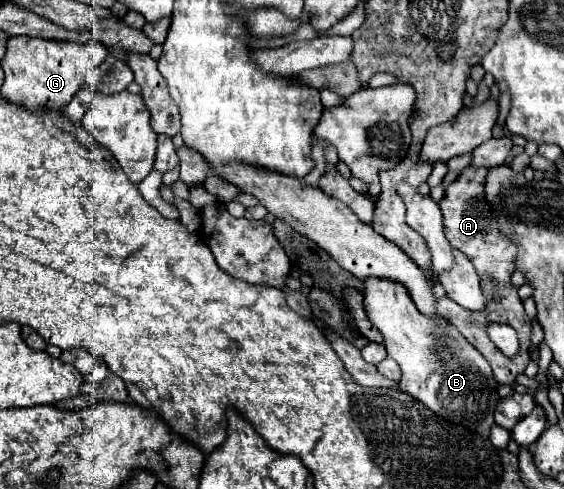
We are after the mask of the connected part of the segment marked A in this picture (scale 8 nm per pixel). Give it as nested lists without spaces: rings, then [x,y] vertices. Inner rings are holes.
[[[467,168],[459,174],[459,178],[445,190],[445,198],[441,200],[441,212],[443,212],[443,220],[445,220],[445,236],[451,242],[453,248],[461,250],[475,266],[479,278],[481,278],[481,288],[483,294],[487,296],[487,306],[483,312],[469,312],[463,310],[461,306],[453,304],[449,306],[451,314],[443,314],[447,316],[455,328],[487,358],[487,362],[491,364],[495,376],[505,382],[505,384],[513,384],[515,376],[525,372],[525,366],[529,362],[529,346],[531,346],[531,318],[525,314],[521,298],[517,296],[517,288],[511,286],[511,274],[513,274],[513,260],[517,256],[517,246],[499,234],[499,226],[493,220],[485,196],[483,196],[483,184],[485,184],[485,168]],[[491,322],[499,322],[499,324],[509,324],[511,328],[515,328],[517,336],[519,336],[519,354],[509,360],[505,358],[499,348],[491,342],[491,338],[487,336],[487,326]]]

